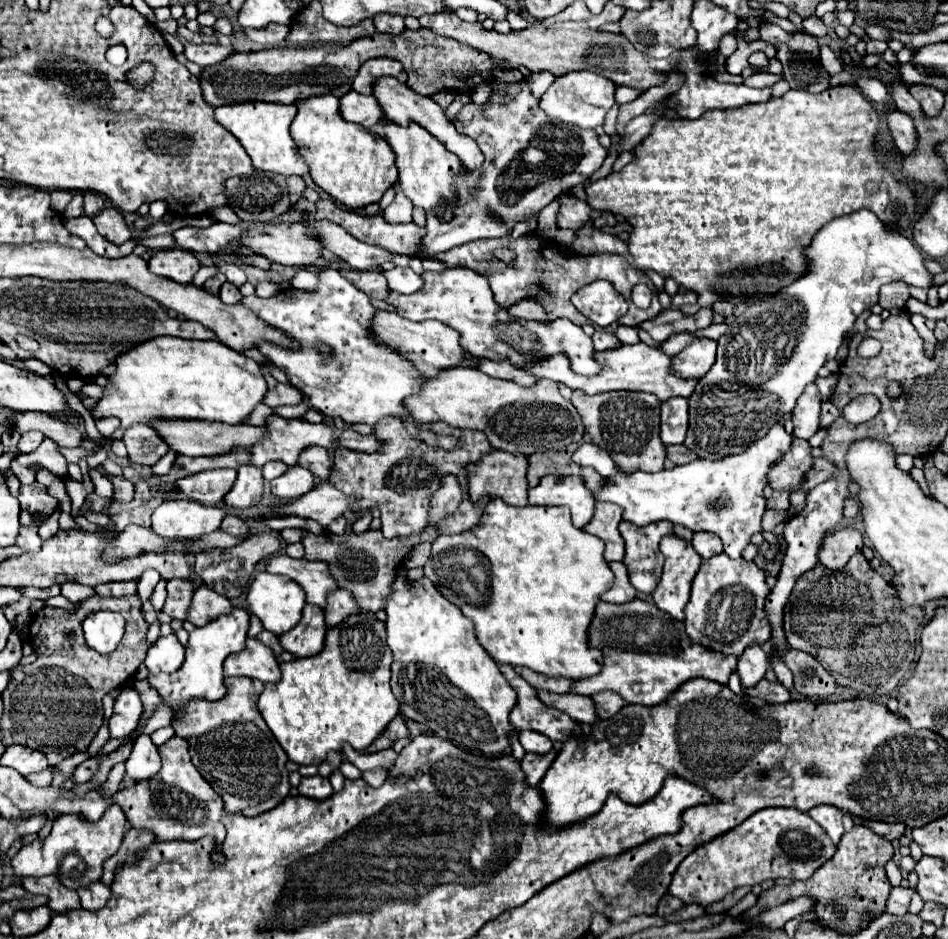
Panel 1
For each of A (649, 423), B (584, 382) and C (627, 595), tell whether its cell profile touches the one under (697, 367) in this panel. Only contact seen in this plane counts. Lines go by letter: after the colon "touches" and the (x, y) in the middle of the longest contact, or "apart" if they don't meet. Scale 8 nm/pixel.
A: apart
B: touches (681, 375)
C: apart

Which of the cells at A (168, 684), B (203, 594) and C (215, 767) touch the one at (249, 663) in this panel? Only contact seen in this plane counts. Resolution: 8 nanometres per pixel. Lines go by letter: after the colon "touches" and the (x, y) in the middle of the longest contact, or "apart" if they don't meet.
A: touches (230, 654)
B: apart
C: touches (246, 677)

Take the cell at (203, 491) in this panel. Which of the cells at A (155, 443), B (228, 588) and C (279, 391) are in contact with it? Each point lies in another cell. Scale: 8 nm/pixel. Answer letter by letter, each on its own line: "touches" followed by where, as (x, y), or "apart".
A: apart
B: apart
C: apart

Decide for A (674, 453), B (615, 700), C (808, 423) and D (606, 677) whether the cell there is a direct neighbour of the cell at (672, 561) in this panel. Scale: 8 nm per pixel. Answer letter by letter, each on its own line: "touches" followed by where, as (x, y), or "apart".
A: apart
B: apart
C: apart
D: touches (667, 613)

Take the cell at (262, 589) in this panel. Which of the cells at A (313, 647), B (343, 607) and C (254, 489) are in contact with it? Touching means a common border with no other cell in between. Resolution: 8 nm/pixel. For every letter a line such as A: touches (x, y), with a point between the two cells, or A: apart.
A: touches (296, 624)
B: apart
C: apart

